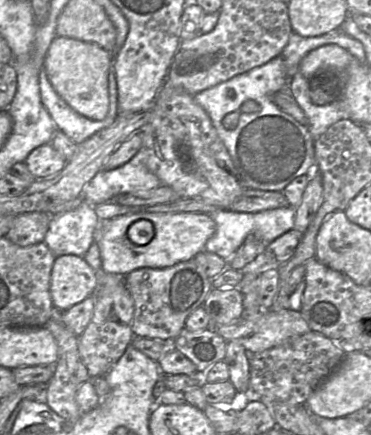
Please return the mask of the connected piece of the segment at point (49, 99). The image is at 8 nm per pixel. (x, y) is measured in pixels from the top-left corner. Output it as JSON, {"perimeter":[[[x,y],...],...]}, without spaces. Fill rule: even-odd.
{"perimeter":[[[43,68],[39,77],[41,101],[50,114],[57,130],[64,132],[75,144],[80,144],[96,132],[110,126],[117,118],[108,111],[101,121],[88,119],[74,111],[54,90]]]}

